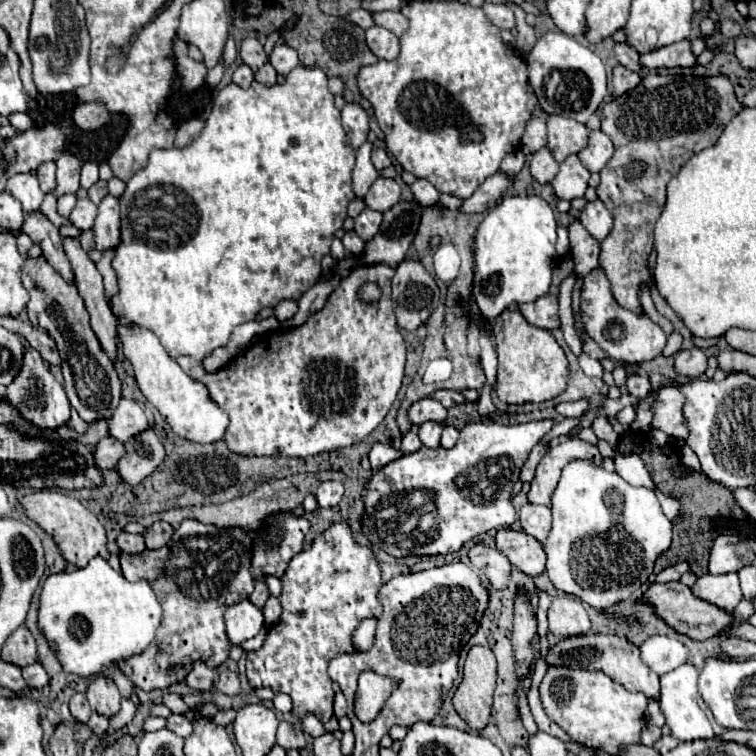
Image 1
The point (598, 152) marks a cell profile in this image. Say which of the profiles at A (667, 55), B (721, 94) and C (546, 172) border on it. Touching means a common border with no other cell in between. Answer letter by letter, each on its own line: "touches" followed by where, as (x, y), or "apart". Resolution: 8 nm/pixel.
A: apart
B: touches (613, 147)
C: apart

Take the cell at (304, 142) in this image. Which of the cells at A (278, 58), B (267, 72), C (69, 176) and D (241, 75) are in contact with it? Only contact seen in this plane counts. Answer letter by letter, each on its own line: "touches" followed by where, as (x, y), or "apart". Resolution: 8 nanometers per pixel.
A: touches (292, 69)
B: touches (265, 83)
C: apart
D: touches (242, 87)

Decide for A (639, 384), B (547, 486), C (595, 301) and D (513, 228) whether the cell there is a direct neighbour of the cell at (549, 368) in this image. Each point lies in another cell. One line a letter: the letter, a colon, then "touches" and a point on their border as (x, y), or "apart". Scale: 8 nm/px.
A: apart
B: apart
C: apart
D: touches (501, 313)

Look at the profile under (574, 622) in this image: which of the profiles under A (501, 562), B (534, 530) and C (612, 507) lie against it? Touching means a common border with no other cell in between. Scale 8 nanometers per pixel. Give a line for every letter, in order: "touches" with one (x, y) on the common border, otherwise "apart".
A: apart
B: apart
C: touches (574, 596)

